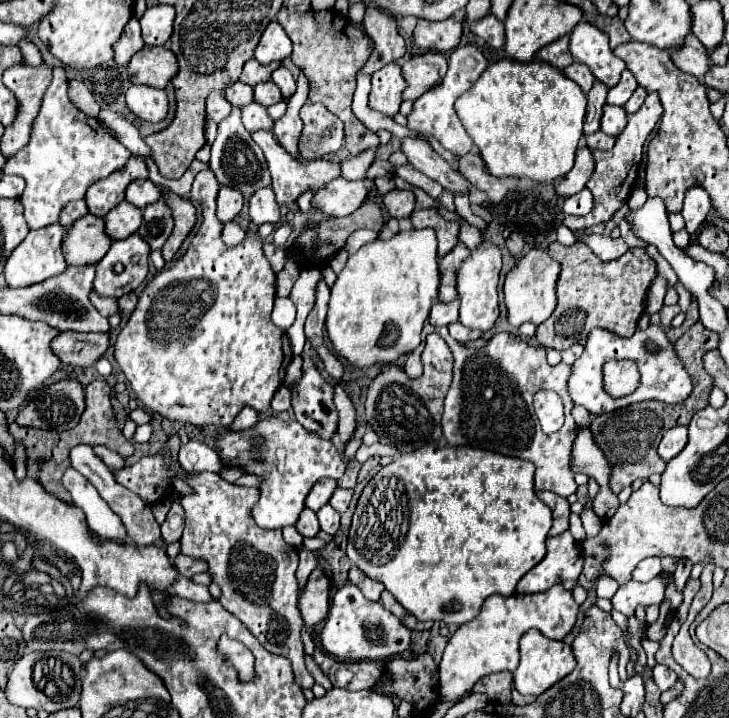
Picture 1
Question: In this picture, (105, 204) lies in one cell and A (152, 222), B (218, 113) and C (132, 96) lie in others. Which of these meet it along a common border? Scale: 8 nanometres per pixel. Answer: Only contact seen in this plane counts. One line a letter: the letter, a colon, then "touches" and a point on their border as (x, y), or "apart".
A: apart
B: apart
C: apart

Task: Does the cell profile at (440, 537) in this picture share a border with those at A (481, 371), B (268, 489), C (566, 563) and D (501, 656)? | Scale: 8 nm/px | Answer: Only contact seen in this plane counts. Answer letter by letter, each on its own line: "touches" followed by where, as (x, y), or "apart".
A: touches (504, 455)
B: apart
C: touches (535, 565)
D: touches (481, 605)

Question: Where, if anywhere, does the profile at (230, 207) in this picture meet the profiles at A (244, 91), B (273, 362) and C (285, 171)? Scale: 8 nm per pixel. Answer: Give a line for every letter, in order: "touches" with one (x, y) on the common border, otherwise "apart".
A: apart
B: touches (216, 207)
C: apart

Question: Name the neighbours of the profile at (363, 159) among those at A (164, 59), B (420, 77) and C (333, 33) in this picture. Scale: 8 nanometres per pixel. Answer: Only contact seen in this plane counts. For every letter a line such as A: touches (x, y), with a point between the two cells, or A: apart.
A: apart
B: apart
C: touches (364, 150)

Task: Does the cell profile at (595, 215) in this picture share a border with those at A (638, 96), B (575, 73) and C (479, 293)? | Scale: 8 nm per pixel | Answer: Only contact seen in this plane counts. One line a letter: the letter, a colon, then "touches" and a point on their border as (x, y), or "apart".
A: touches (639, 107)
B: apart
C: apart

